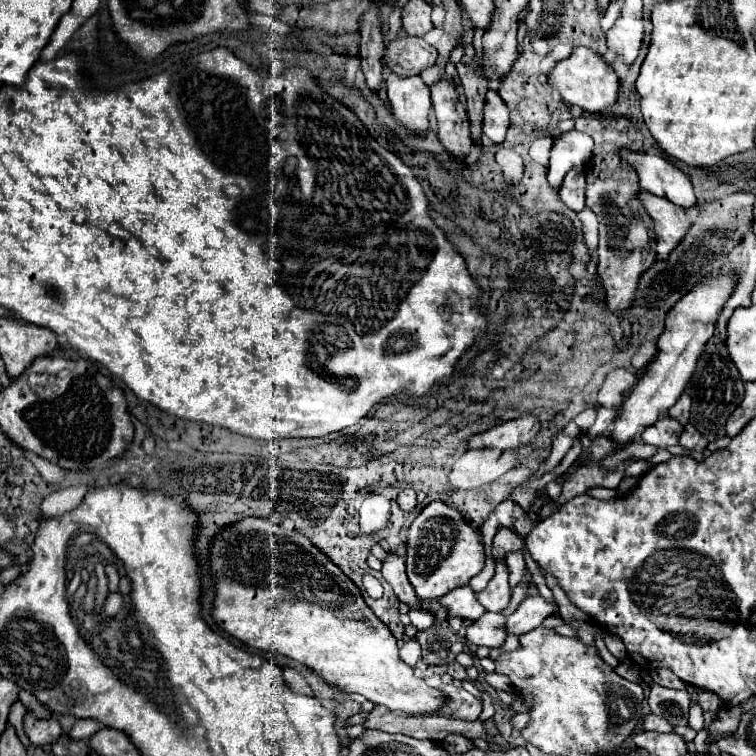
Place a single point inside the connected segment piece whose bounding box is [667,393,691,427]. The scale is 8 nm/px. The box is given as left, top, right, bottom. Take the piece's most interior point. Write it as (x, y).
(680, 411)

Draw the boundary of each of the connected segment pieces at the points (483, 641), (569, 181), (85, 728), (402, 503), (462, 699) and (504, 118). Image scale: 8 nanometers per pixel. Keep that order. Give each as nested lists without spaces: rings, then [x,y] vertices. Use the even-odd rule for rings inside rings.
[[[485,613],[467,629],[467,639],[475,645],[485,645],[489,649],[501,647],[507,639],[507,625],[505,615],[501,613]]]
[[[571,169],[565,175],[565,185],[559,191],[561,201],[575,213],[585,207],[585,173],[583,169]]]
[[[81,719],[73,725],[73,729],[67,733],[67,737],[73,737],[73,739],[87,739],[89,735],[93,735],[101,725],[93,719]]]
[[[403,489],[399,493],[399,497],[397,497],[397,503],[405,513],[411,513],[415,509],[415,505],[417,505],[417,493],[413,489]]]
[[[459,689],[459,695],[449,697],[449,709],[451,709],[451,717],[463,719],[463,721],[473,721],[481,715],[483,703],[479,697],[467,693],[465,689]]]
[[[489,91],[483,109],[483,133],[493,141],[493,145],[501,145],[505,141],[507,129],[509,129],[509,109],[501,101],[497,91]]]

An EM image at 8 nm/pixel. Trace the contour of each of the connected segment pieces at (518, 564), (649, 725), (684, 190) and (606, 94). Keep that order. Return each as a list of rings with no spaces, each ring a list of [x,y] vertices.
[[[509,553],[505,561],[507,561],[507,567],[511,569],[511,575],[509,575],[509,587],[511,587],[511,595],[513,595],[515,585],[523,579],[525,559],[523,559],[523,555],[521,555],[521,553]]]
[[[645,715],[643,717],[643,729],[645,731],[659,731],[659,733],[673,731],[673,727],[663,717],[657,717],[657,715]]]
[[[625,153],[625,157],[637,165],[643,191],[669,199],[683,209],[691,209],[697,203],[689,177],[667,159],[651,157],[647,153]]]
[[[575,47],[573,53],[567,59],[559,61],[547,73],[547,83],[553,89],[559,91],[559,95],[563,97],[565,103],[579,105],[587,113],[597,113],[605,105],[615,103],[615,99],[619,95],[619,79],[617,79],[617,73],[613,71],[613,67],[609,63],[605,63],[595,51],[591,51],[587,47]]]

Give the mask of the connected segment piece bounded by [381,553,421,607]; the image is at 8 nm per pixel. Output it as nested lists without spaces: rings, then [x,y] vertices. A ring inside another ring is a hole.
[[[391,553],[387,559],[383,559],[383,569],[381,569],[383,579],[393,587],[395,595],[399,601],[405,601],[409,607],[419,607],[419,599],[413,593],[413,587],[409,585],[407,573],[405,573],[405,561],[403,557]]]

